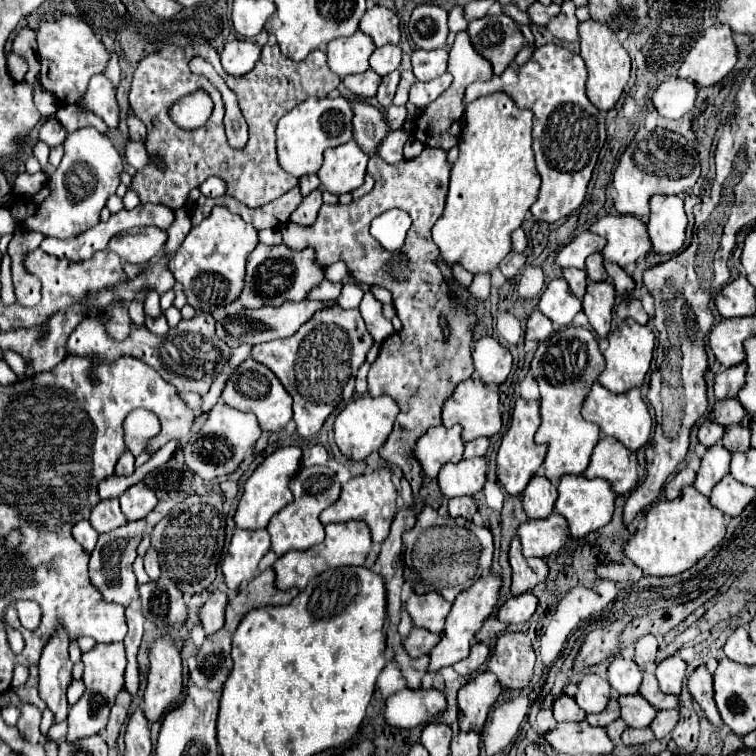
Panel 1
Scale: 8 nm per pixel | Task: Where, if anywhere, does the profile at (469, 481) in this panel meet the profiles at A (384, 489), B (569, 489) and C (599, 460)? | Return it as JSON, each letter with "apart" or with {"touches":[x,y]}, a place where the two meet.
{"A":"apart","B":"apart","C":"apart"}

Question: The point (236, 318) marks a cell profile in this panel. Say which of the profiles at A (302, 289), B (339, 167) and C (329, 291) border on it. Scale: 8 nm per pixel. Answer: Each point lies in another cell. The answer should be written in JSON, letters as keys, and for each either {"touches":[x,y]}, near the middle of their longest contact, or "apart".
{"A":{"touches":[272,305]},"B":"apart","C":{"touches":[321,299]}}

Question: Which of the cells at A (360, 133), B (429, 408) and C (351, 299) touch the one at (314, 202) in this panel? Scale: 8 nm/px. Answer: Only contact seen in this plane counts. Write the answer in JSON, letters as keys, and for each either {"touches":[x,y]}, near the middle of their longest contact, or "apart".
{"A":"apart","B":{"touches":[309,224]},"C":"apart"}

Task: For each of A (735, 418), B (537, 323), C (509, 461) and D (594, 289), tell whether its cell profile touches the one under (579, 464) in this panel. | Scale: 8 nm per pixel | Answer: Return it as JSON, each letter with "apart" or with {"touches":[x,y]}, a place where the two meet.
{"A":"apart","B":{"touches":[548,336]},"C":{"touches":[534,435]},"D":{"touches":[593,332]}}

